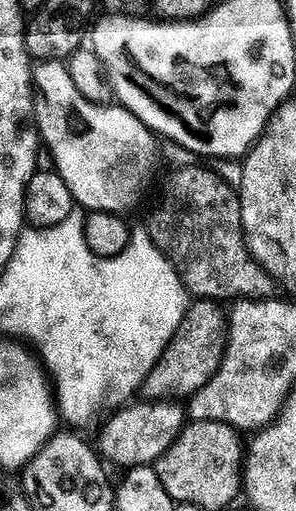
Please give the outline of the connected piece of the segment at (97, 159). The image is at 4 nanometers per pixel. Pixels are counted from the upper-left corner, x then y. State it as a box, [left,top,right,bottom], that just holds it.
[33,61,159,217]

